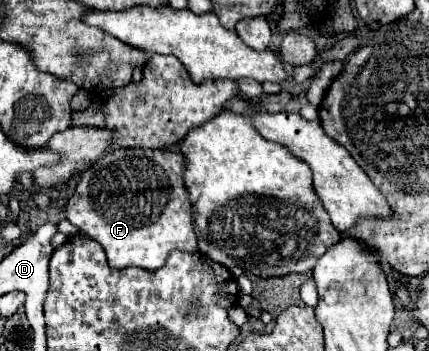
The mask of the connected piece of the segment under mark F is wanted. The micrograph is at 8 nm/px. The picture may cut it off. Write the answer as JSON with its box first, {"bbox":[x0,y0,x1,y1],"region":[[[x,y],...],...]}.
{"bbox":[66,148,198,270],"region":[[[110,148],[102,158],[90,164],[80,176],[76,194],[66,206],[66,218],[84,234],[96,240],[108,256],[112,268],[148,268],[156,270],[166,264],[170,252],[196,252],[198,242],[192,226],[192,204],[184,186],[186,170],[184,154],[176,150],[144,150],[144,148]]]}

